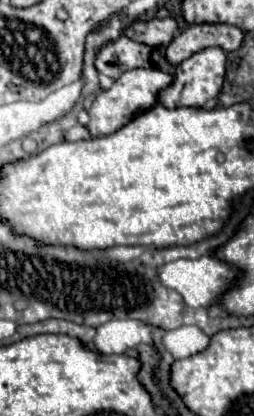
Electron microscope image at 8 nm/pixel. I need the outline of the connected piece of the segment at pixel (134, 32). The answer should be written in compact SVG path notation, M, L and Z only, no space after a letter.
M154 18L148 22L134 22L124 30L124 36L152 48L168 46L178 34L180 34L180 26L174 18L164 18L164 20Z

